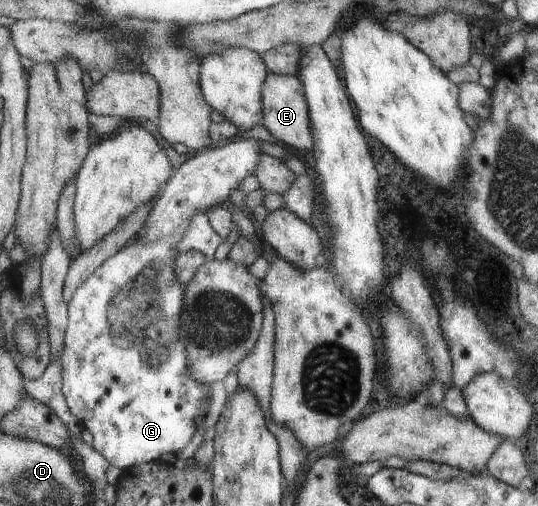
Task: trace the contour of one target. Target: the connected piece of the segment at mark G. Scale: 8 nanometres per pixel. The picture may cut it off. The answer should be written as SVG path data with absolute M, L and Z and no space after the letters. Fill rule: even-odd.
M256 137L254 139L232 141L232 143L229 142L222 145L213 145L212 148L202 150L193 157L190 157L188 161L180 164L180 167L170 177L170 181L167 181L162 186L162 190L159 192L159 199L156 201L148 218L144 221L142 228L134 235L134 241L128 241L118 254L115 254L99 267L96 267L96 270L74 291L74 294L67 302L67 329L63 336L60 355L62 367L61 393L68 410L76 417L79 426L81 428L86 427L92 435L91 448L100 453L100 456L106 459L106 462L116 470L122 471L135 465L154 462L165 453L175 454L178 449L182 448L191 439L194 429L201 423L202 418L206 414L208 407L204 409L205 404L203 401L204 398L209 396L210 403L210 387L207 384L195 383L195 380L191 379L188 365L186 365L188 361L186 361L186 355L184 355L186 341L178 334L182 325L182 312L180 312L180 309L184 303L185 287L180 285L174 273L174 262L179 255L177 252L178 243L180 243L184 233L186 233L190 219L196 213L206 211L212 206L220 205L220 203L227 204L228 195L235 188L237 189L238 182L245 176L254 173L255 167L258 166L260 155L263 155L258 149L257 142L258 139Z

